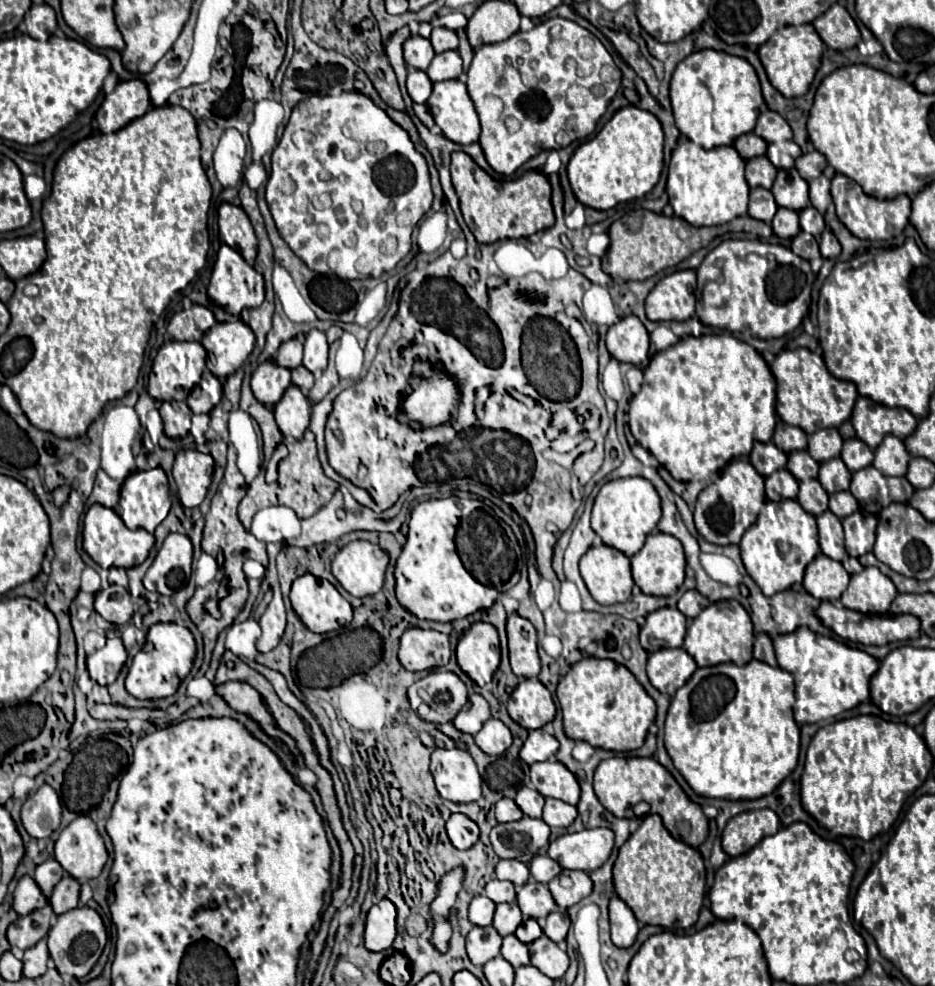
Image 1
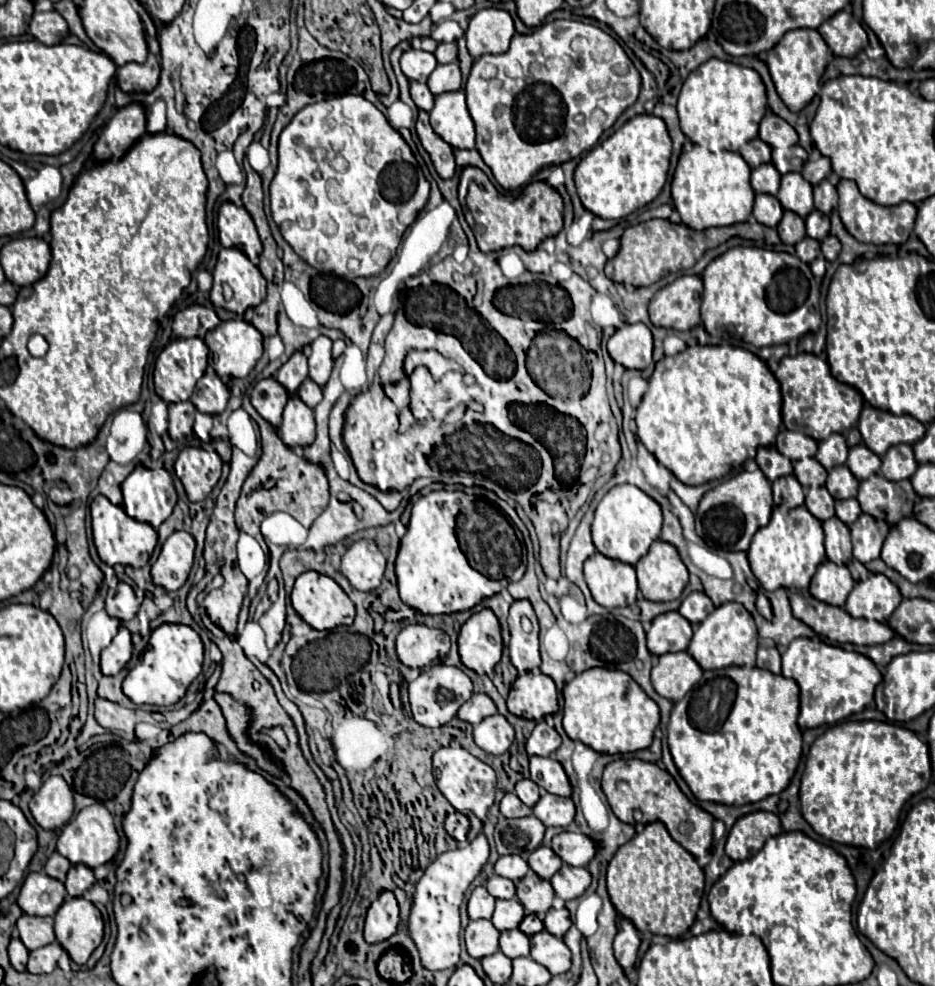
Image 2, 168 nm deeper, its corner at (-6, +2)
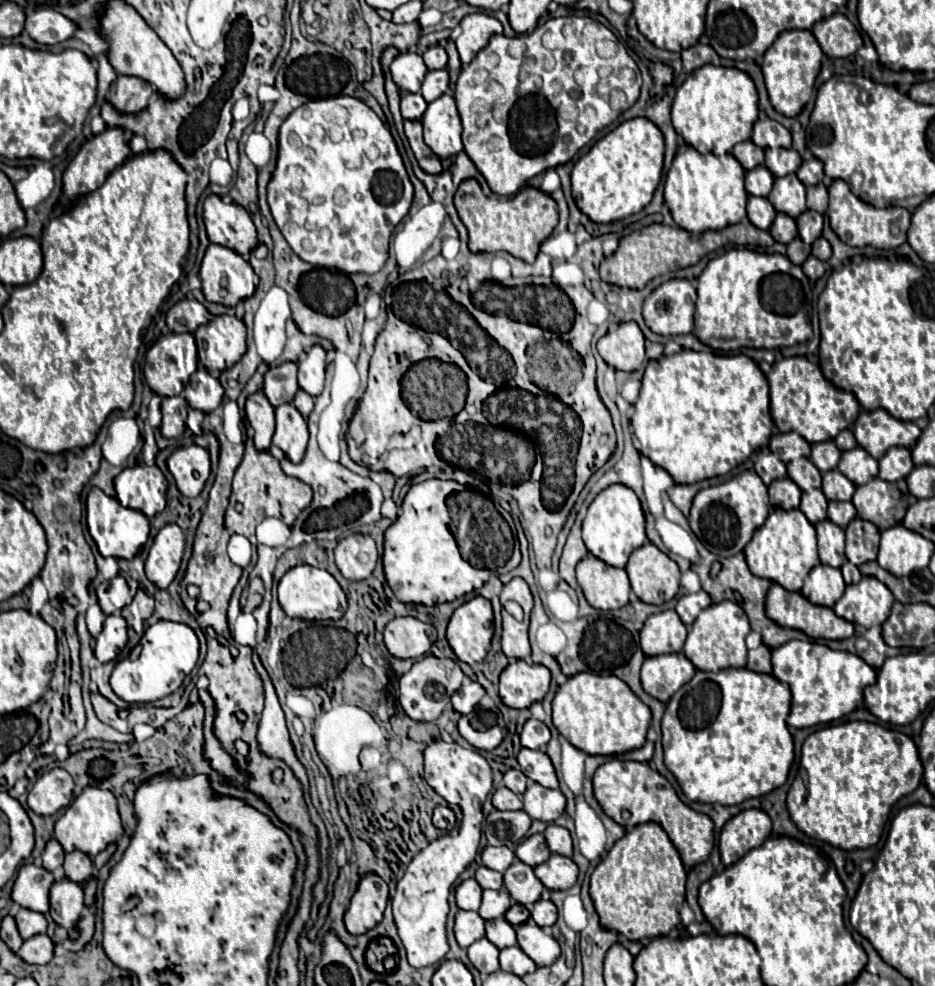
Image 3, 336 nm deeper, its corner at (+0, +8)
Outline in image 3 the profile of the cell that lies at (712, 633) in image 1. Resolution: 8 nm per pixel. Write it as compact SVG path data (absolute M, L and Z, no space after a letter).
M729 600L711 604L697 616L695 624L690 626L683 654L697 670L703 672L719 672L721 668L743 668L747 664L745 638L749 630L749 620L739 604Z

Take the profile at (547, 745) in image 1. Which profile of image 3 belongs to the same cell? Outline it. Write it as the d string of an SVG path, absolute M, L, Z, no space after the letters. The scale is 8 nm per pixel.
M531 718L531 720L527 720L525 726L523 726L521 746L531 748L531 750L541 750L541 748L545 748L545 744L549 742L549 738L551 738L549 728L547 728L543 722Z

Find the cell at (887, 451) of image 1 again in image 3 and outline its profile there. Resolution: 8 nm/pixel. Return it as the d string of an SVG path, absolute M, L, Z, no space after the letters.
M891 448L879 460L879 478L887 480L887 482L897 482L901 478L907 478L913 468L915 468L915 464L911 460L911 450Z

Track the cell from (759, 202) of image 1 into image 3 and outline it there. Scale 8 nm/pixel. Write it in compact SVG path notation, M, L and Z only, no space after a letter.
M749 196L749 200L747 200L747 216L749 216L753 226L757 226L761 230L769 230L769 226L773 224L777 212L775 212L775 208L771 206L771 202L767 198Z

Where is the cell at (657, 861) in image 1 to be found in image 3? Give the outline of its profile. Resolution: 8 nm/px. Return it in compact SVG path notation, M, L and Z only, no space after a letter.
M647 822L617 840L597 864L591 874L589 894L595 902L601 928L615 930L627 940L639 942L641 938L667 936L681 924L679 906L685 902L685 880L687 870L677 848L659 824Z

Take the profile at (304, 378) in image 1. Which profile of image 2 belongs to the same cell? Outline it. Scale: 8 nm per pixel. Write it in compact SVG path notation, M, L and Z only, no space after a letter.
M307 376L303 386L299 386L297 396L311 408L315 408L321 402L321 386L315 386L315 382L311 382L311 378Z

